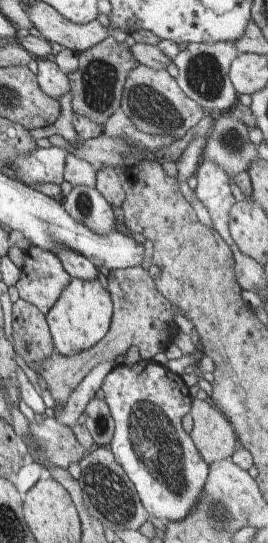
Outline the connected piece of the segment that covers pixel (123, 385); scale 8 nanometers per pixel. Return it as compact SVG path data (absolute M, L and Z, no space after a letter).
M141 359L135 364L117 364L105 376L101 389L115 428L113 440L108 446L115 460L137 486L136 491L148 516L155 516L164 523L183 520L203 494L210 468L199 454L190 434L187 434L181 425L181 418L191 412L192 405L189 387L183 382L183 377L173 373L162 359Z

